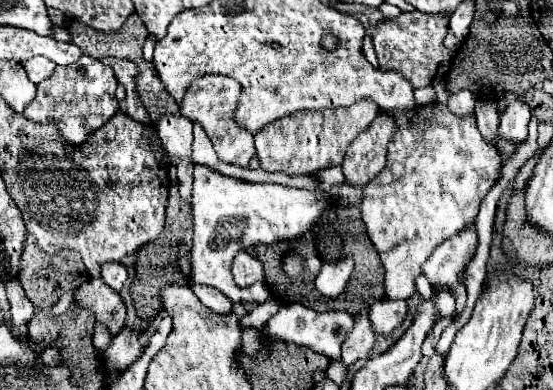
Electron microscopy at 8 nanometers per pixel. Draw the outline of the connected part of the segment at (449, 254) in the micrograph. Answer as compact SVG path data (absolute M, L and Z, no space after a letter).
M462 230L454 238L448 238L442 242L434 254L422 264L422 274L430 280L434 288L448 286L456 296L456 314L452 320L456 320L462 310L466 308L466 288L460 284L458 274L466 266L466 262L474 256L478 246L478 234L472 230Z

